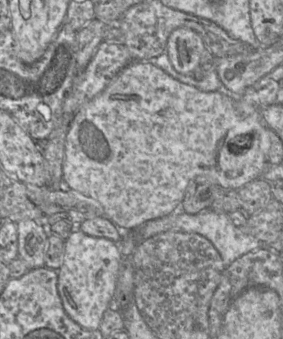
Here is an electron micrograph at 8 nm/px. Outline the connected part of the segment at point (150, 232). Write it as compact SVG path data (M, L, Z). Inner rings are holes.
M204 209L197 214L187 214L178 210L165 217L147 221L130 232L136 235L136 241L143 241L167 231L197 233L207 238L213 244L215 249L219 252L223 264L227 267L241 256L264 246L253 236L245 234L241 227L235 226L228 214L229 213L217 213L211 209Z

